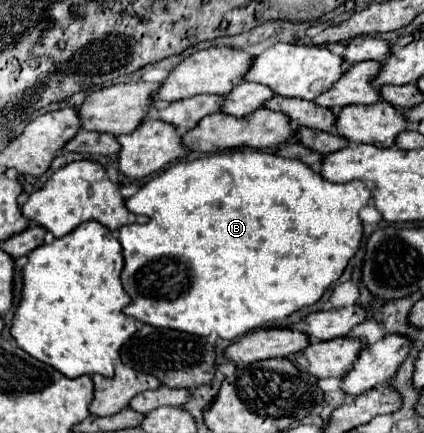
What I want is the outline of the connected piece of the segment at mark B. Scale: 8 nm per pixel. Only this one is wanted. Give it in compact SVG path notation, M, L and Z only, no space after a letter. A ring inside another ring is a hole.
M233 151L233 153L219 153L219 155L179 161L167 167L163 173L151 177L133 197L125 199L125 207L131 213L147 215L149 221L145 225L125 225L119 229L119 243L123 247L123 259L125 259L121 271L121 283L125 293L131 297L131 303L123 309L123 313L157 329L175 329L181 333L191 333L201 337L217 333L221 339L235 339L257 329L261 323L285 319L287 315L317 303L323 297L325 289L341 277L349 259L357 253L361 245L363 227L361 227L359 211L369 203L371 203L371 191L365 187L363 181L355 179L347 183L329 183L323 177L319 177L315 171L311 171L307 165L295 159L283 159L261 151Z

